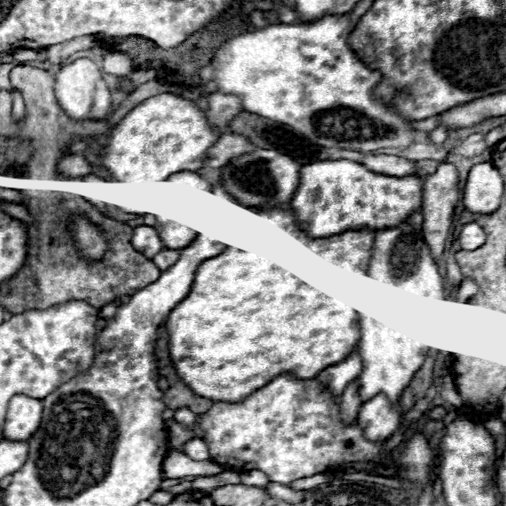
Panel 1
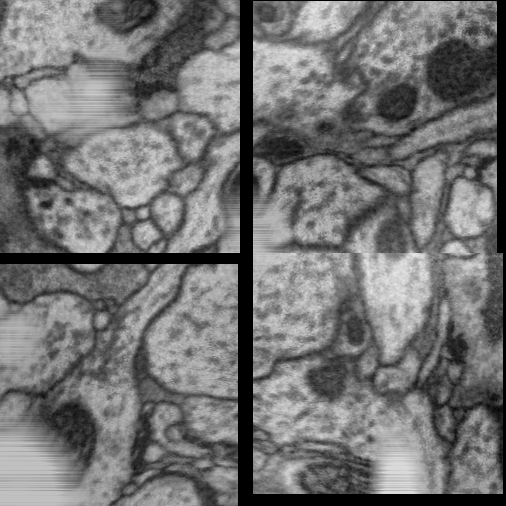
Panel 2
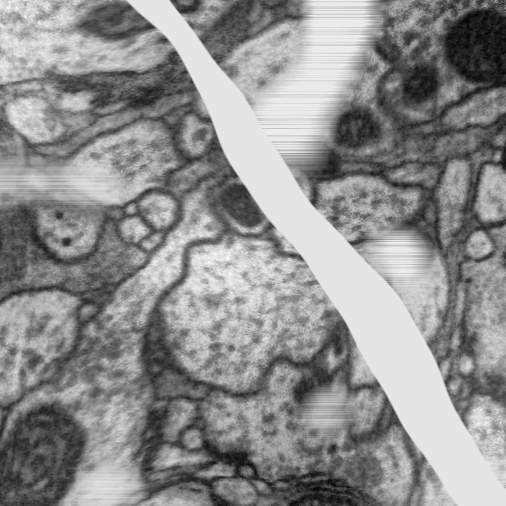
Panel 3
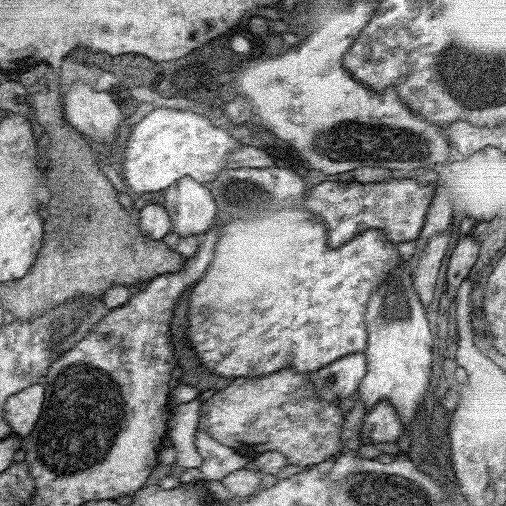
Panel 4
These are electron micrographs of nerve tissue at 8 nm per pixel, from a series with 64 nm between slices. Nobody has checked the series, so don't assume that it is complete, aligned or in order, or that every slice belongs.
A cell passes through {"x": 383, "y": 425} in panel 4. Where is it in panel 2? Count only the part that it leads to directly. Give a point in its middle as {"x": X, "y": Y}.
{"x": 400, "y": 379}

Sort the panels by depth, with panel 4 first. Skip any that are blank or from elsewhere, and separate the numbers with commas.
4, 1, 3, 2

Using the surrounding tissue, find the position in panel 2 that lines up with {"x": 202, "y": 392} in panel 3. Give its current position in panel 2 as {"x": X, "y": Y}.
{"x": 183, "y": 399}

